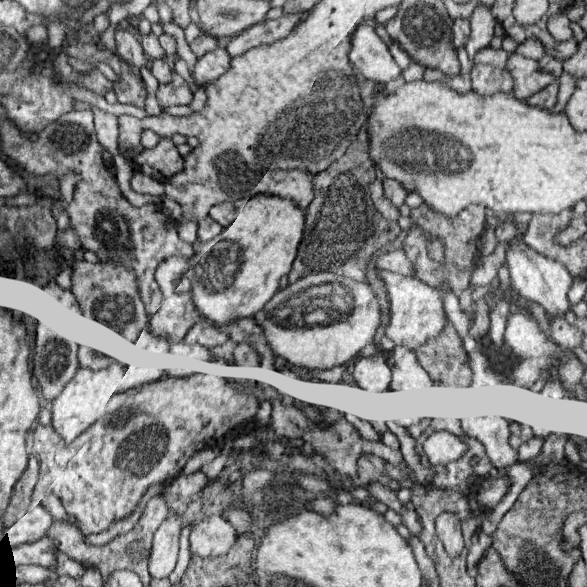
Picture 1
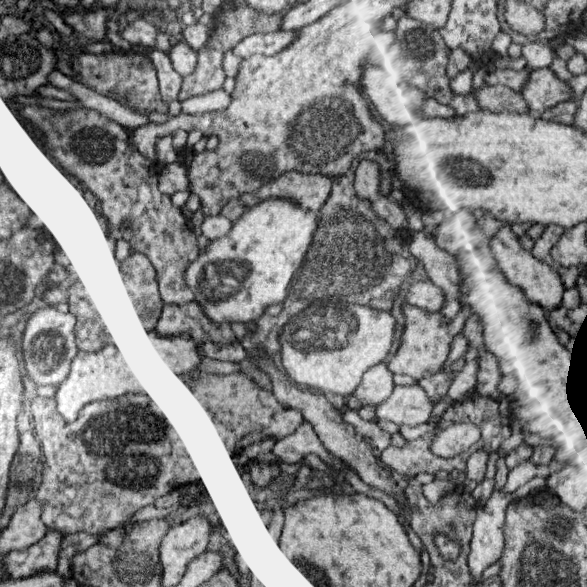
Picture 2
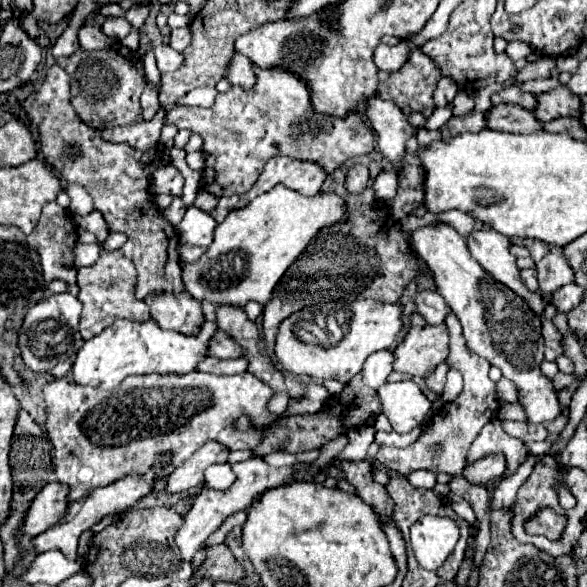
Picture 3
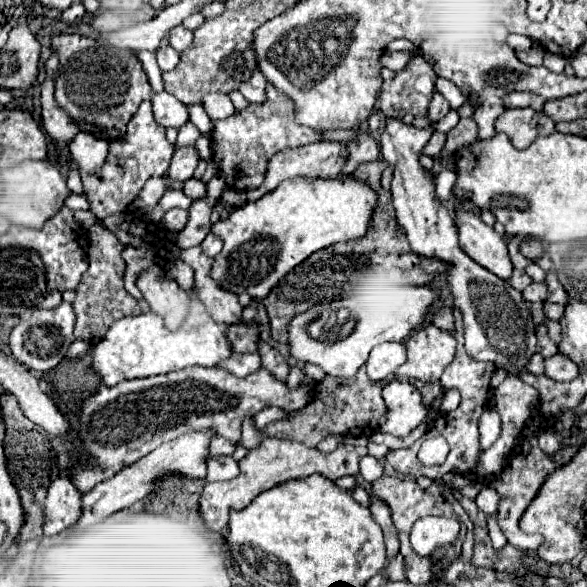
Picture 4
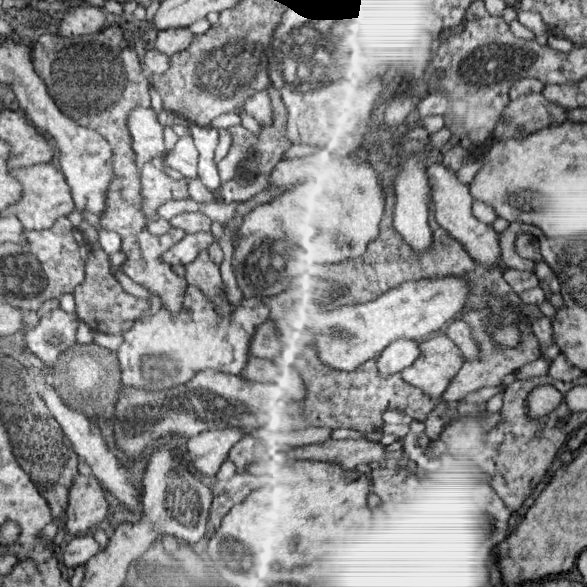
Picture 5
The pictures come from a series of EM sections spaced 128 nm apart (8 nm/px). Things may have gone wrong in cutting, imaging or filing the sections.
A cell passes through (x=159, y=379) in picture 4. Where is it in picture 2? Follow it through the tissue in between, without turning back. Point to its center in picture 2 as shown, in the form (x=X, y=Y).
(x=121, y=455)

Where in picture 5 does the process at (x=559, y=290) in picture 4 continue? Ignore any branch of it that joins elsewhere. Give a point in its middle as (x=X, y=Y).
(x=544, y=274)

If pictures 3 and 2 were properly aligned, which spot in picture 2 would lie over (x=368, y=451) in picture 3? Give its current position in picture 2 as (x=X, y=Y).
(x=379, y=453)

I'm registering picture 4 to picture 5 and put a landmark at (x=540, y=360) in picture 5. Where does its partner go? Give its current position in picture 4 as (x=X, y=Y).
(x=526, y=365)

